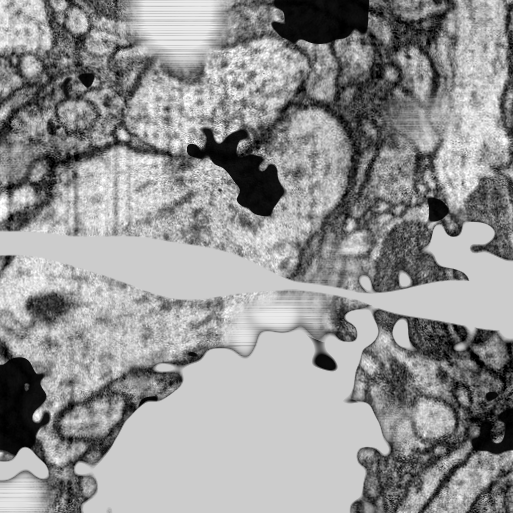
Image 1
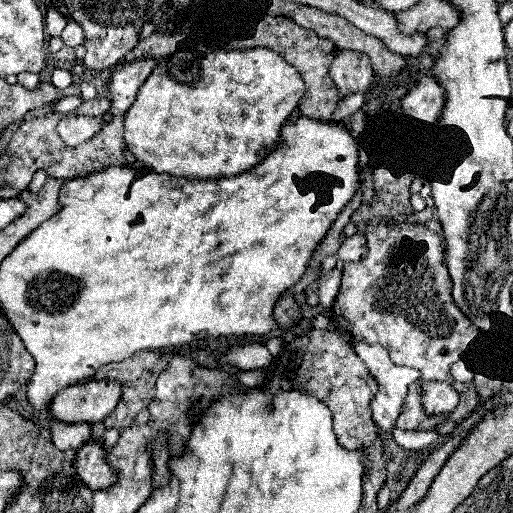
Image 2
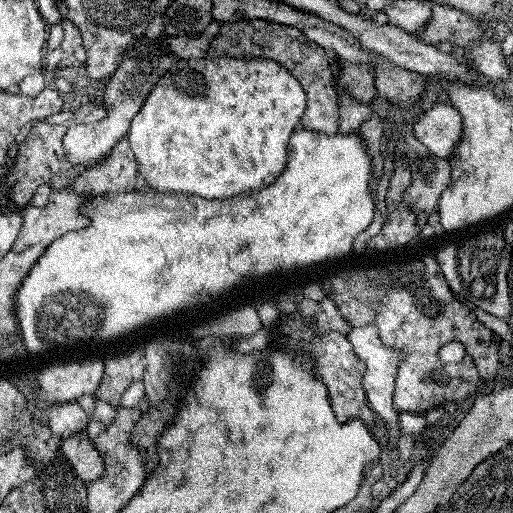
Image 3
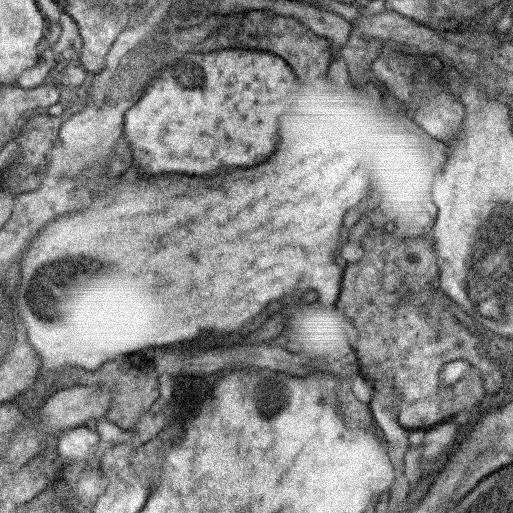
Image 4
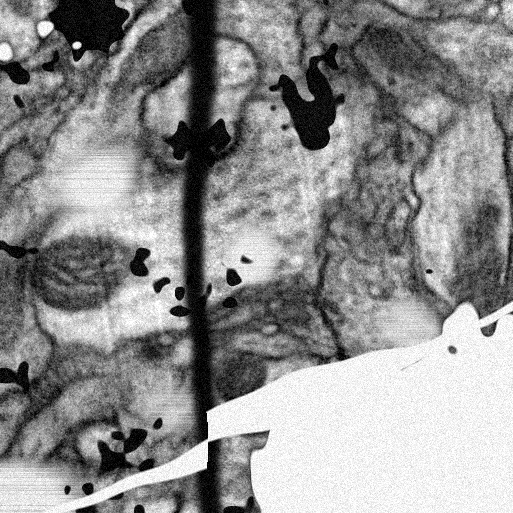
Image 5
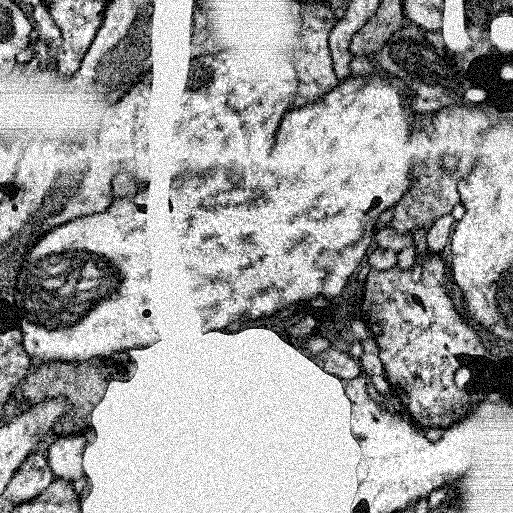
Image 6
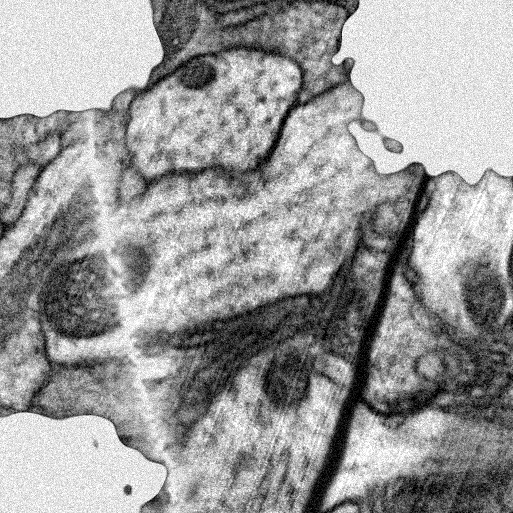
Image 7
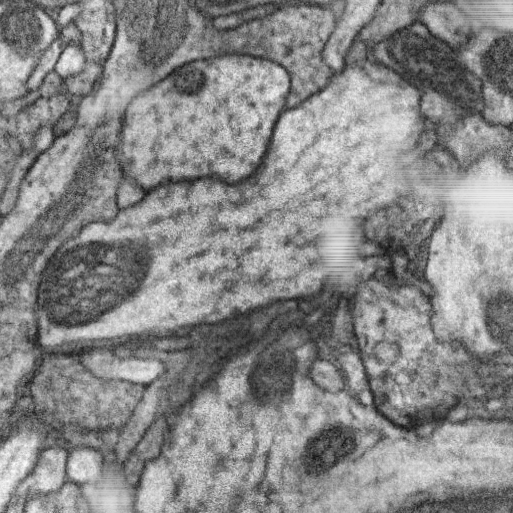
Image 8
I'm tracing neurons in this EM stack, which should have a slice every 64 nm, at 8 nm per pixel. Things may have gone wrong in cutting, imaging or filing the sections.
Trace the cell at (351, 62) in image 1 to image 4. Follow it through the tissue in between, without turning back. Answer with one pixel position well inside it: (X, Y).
(361, 52)

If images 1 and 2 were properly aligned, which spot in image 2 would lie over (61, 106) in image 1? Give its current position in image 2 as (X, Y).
(59, 123)

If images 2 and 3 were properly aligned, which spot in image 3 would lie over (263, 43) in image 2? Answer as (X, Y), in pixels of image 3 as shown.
(266, 52)

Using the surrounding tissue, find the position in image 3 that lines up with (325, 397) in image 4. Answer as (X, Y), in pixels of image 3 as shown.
(317, 373)

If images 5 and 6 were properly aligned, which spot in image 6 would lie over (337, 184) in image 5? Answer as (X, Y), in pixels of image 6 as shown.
(383, 190)

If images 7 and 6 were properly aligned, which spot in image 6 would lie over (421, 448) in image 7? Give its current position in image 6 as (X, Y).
(462, 460)

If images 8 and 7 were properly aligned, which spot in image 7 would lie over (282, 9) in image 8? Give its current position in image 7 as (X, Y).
(294, 5)

